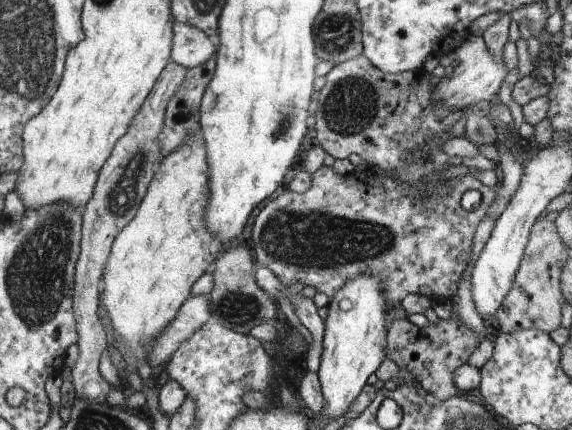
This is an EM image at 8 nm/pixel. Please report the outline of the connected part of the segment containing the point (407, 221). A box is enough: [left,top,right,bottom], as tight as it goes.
[251,165,497,308]

